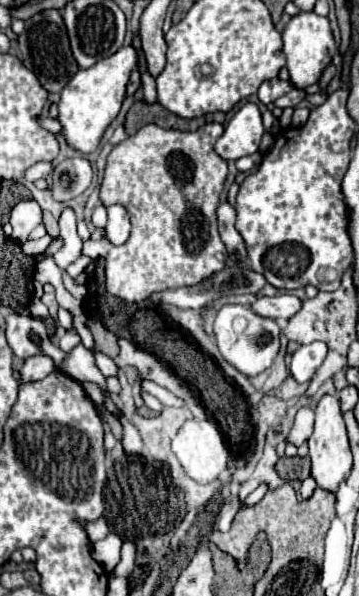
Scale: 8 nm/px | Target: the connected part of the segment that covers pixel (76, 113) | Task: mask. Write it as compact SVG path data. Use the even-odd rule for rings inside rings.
M127 45L111 57L97 61L93 67L77 71L75 77L65 85L57 109L59 123L63 125L63 135L73 149L81 153L91 153L99 147L105 129L121 109L121 103L125 99L125 87L133 69L139 69L139 53L133 45Z

